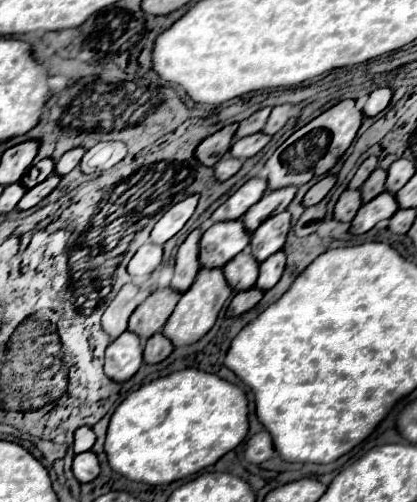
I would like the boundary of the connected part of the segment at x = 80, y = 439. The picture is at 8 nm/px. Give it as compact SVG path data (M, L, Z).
M83 426L75 432L75 454L81 454L81 452L87 452L91 450L95 444L95 434L89 426Z

